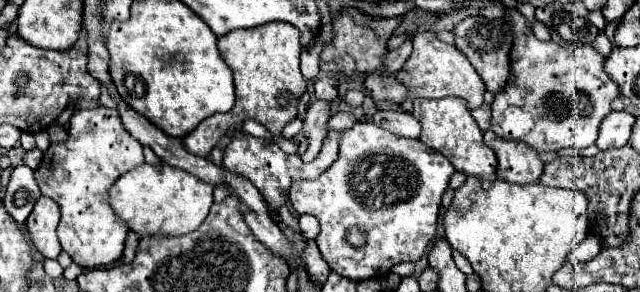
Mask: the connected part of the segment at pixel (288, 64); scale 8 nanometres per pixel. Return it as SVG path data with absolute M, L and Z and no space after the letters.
M268 22L256 28L230 30L218 38L218 50L234 74L236 104L230 112L210 116L184 136L184 148L196 156L208 158L226 130L246 118L264 124L272 136L280 136L282 128L296 118L296 106L306 92L306 80L300 72L300 32L288 22Z

